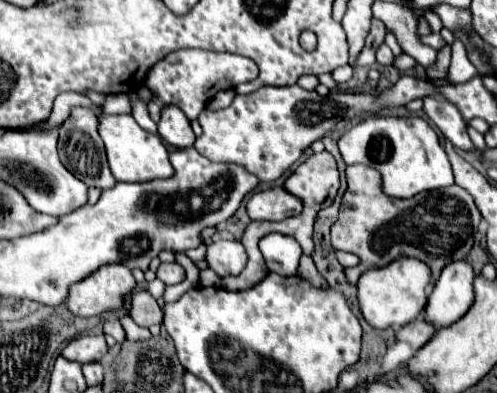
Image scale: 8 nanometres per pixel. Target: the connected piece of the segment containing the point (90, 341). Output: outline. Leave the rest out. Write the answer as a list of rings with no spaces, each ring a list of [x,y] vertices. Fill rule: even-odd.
[[[78,336],[62,350],[62,356],[66,360],[86,364],[86,362],[100,360],[106,354],[106,350],[108,346],[104,336]]]

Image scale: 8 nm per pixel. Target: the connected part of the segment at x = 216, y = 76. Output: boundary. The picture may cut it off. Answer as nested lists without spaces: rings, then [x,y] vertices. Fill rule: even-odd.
[[[176,50],[170,52],[164,60],[160,60],[158,64],[154,64],[154,68],[150,68],[148,76],[146,76],[146,88],[152,94],[152,100],[148,102],[148,110],[152,120],[158,123],[160,120],[160,112],[164,106],[178,106],[188,120],[196,120],[198,114],[206,108],[206,102],[210,102],[220,90],[228,90],[234,88],[242,82],[250,82],[258,76],[258,66],[246,58],[246,56],[238,56],[238,54],[224,54],[224,52],[210,52],[210,50]]]

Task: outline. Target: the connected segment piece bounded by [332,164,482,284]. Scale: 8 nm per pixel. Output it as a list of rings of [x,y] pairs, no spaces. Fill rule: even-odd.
[[[346,166],[348,188],[342,198],[340,216],[332,226],[332,246],[344,252],[354,252],[360,264],[346,268],[346,278],[354,284],[370,266],[386,266],[400,256],[412,256],[426,262],[432,268],[434,280],[438,280],[442,268],[454,260],[464,260],[474,244],[474,236],[480,224],[480,210],[472,202],[472,208],[456,196],[434,196],[422,192],[408,200],[390,198],[382,192],[382,178],[370,166]]]

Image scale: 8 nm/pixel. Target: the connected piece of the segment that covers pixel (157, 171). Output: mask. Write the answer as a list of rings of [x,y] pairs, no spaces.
[[[130,114],[98,116],[98,134],[104,140],[110,170],[118,182],[148,182],[148,180],[172,176],[174,168],[168,160],[168,150],[160,140],[160,136],[142,130]]]

